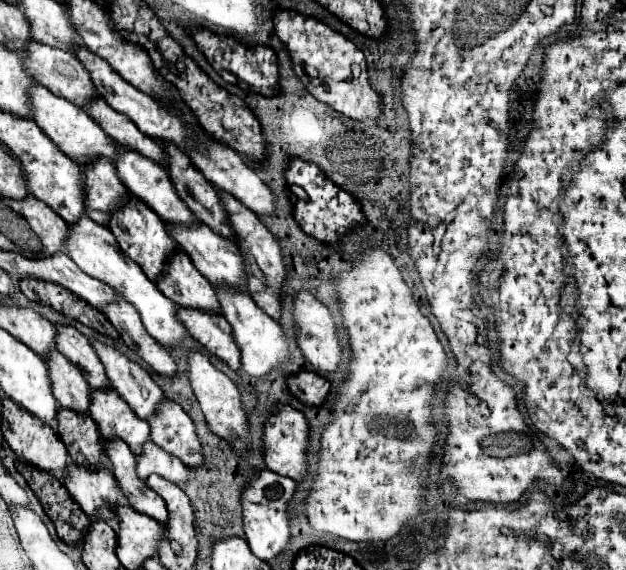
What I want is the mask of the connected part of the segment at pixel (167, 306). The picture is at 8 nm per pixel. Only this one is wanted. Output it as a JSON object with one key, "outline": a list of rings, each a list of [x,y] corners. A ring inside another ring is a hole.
{"outline":[[[81,214],[81,218],[77,218],[77,222],[69,224],[67,230],[67,238],[65,238],[65,250],[69,254],[69,258],[89,276],[105,282],[107,286],[115,288],[117,294],[121,294],[123,298],[127,298],[139,312],[145,330],[157,340],[161,342],[165,348],[169,348],[171,344],[179,342],[185,336],[185,326],[177,320],[177,304],[171,302],[169,298],[165,298],[157,286],[145,276],[145,272],[129,258],[121,252],[121,248],[117,246],[117,240],[113,238],[113,234],[109,232],[109,228],[93,222],[89,216]]]}

